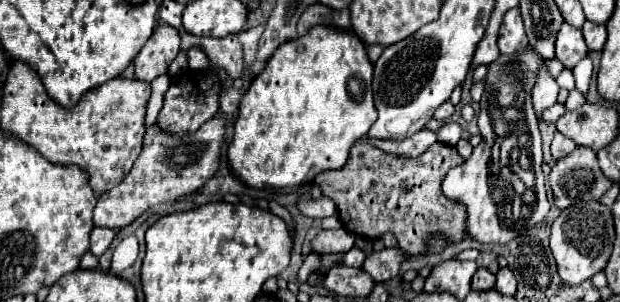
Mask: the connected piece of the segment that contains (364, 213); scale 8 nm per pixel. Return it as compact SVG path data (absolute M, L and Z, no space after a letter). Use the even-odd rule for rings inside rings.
M355 143L351 147L351 157L347 159L347 165L343 169L319 173L315 177L315 183L321 185L323 195L335 201L341 225L347 231L369 237L369 239L379 239L383 233L389 231L395 235L403 251L411 255L419 255L423 253L425 237L429 233L435 233L435 231L445 233L455 243L465 233L467 209L451 201L449 197L443 197L443 189L441 189L441 183L447 171L461 163L463 163L463 157L457 153L457 149L443 143L431 145L423 155L413 159L385 153L371 145ZM391 191L397 191L397 195L389 195ZM399 191L405 191L405 197ZM385 197L387 197L387 203L397 203L397 211L389 211L387 205L381 211L381 205L377 205L375 199L381 201Z

